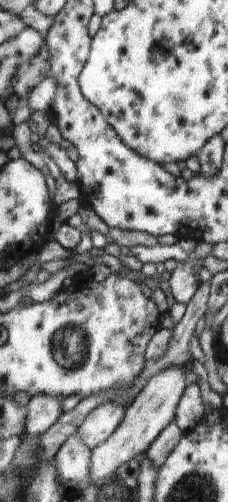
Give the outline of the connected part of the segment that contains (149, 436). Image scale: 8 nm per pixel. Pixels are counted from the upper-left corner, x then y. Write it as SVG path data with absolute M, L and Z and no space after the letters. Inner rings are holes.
M170 366L155 373L137 394L132 404L125 408L120 425L114 433L91 449L91 483L110 477L125 463L144 456L160 432L174 419L177 405L186 387L186 373L182 366Z

